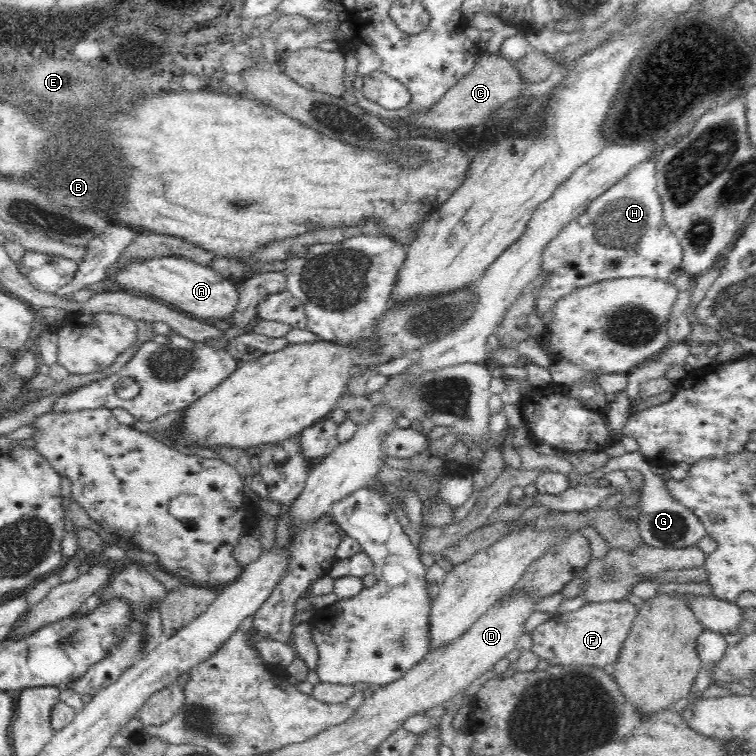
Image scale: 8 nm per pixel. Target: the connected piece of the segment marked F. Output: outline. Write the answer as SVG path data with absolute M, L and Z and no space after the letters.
M626 600L586 603L580 610L554 614L536 630L530 632L533 640L531 651L539 660L547 660L549 666L587 664L609 671L618 660L620 648L628 638L639 606Z

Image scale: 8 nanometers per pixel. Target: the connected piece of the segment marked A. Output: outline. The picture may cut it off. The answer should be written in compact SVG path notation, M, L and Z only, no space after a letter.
M176 256L135 261L110 278L113 280L115 278L122 286L121 291L149 296L164 304L172 304L176 306L176 310L181 310L184 314L190 313L198 320L216 318L216 320L231 322L240 299L238 281L226 280L211 267L201 266Z

